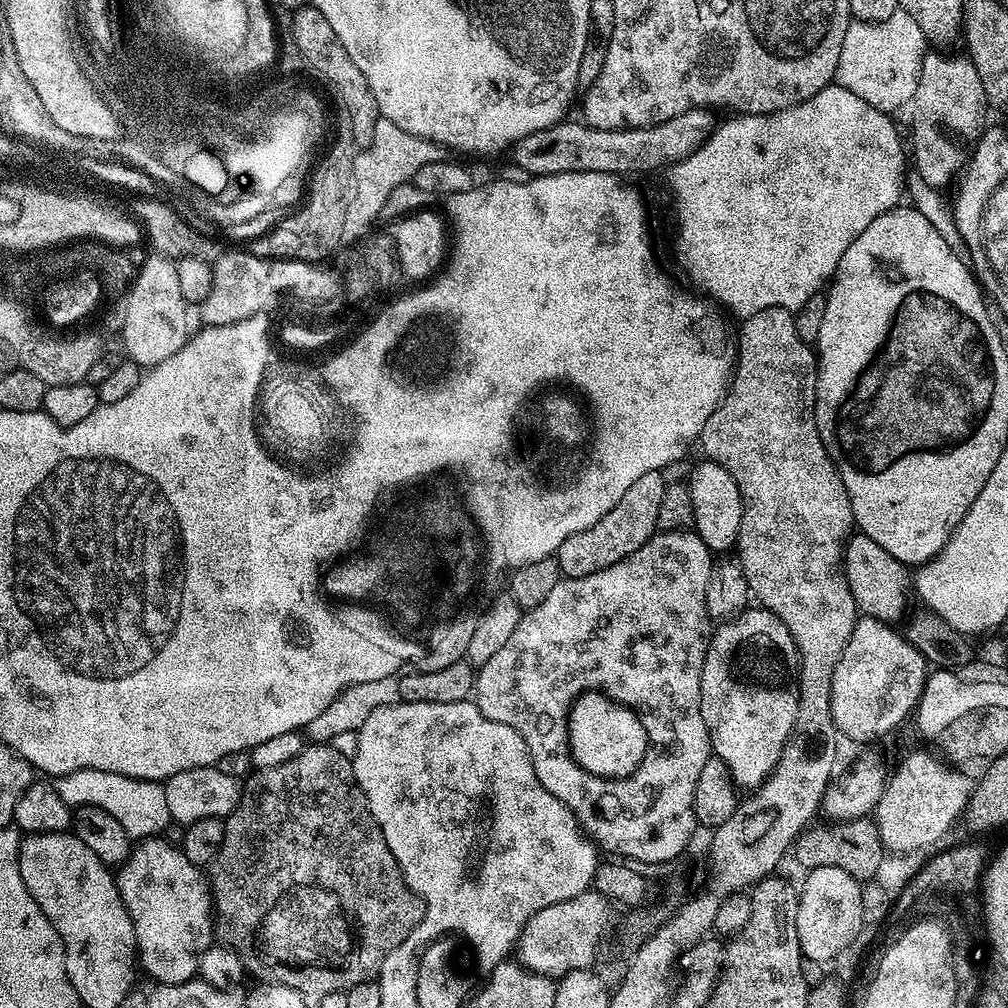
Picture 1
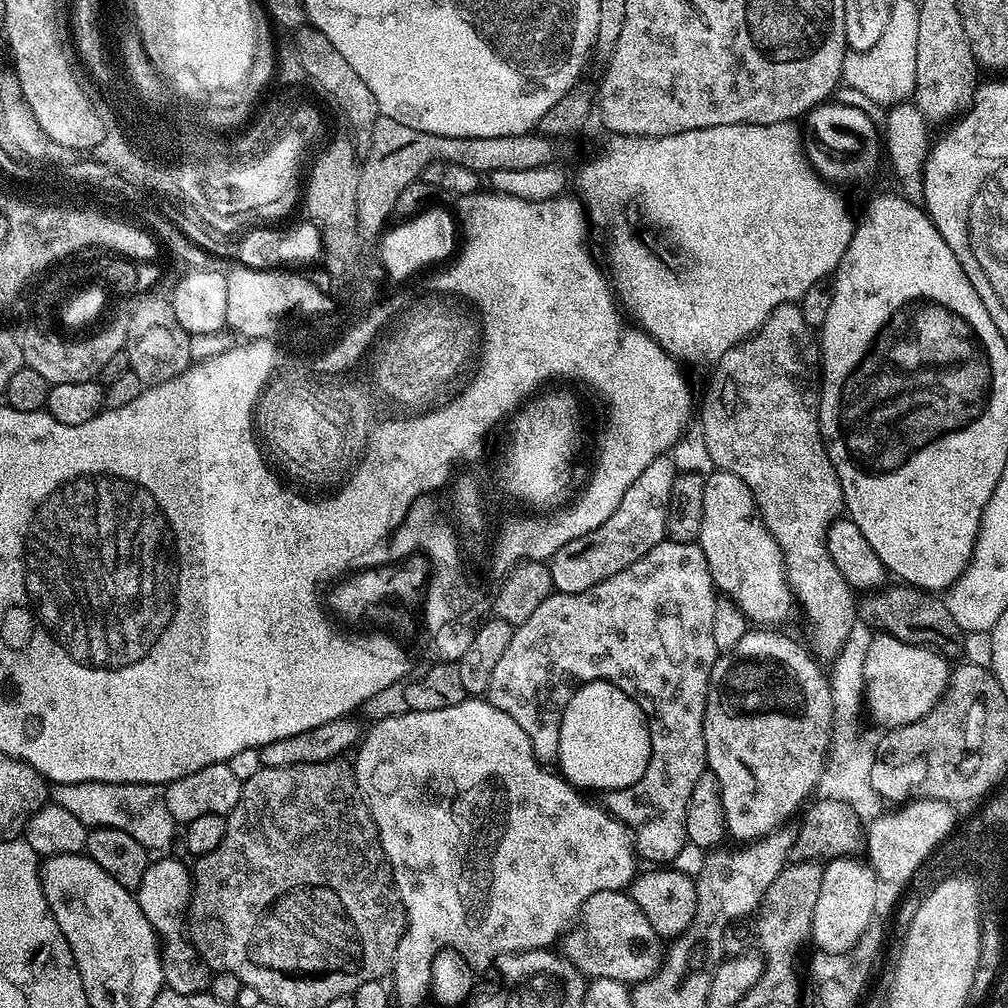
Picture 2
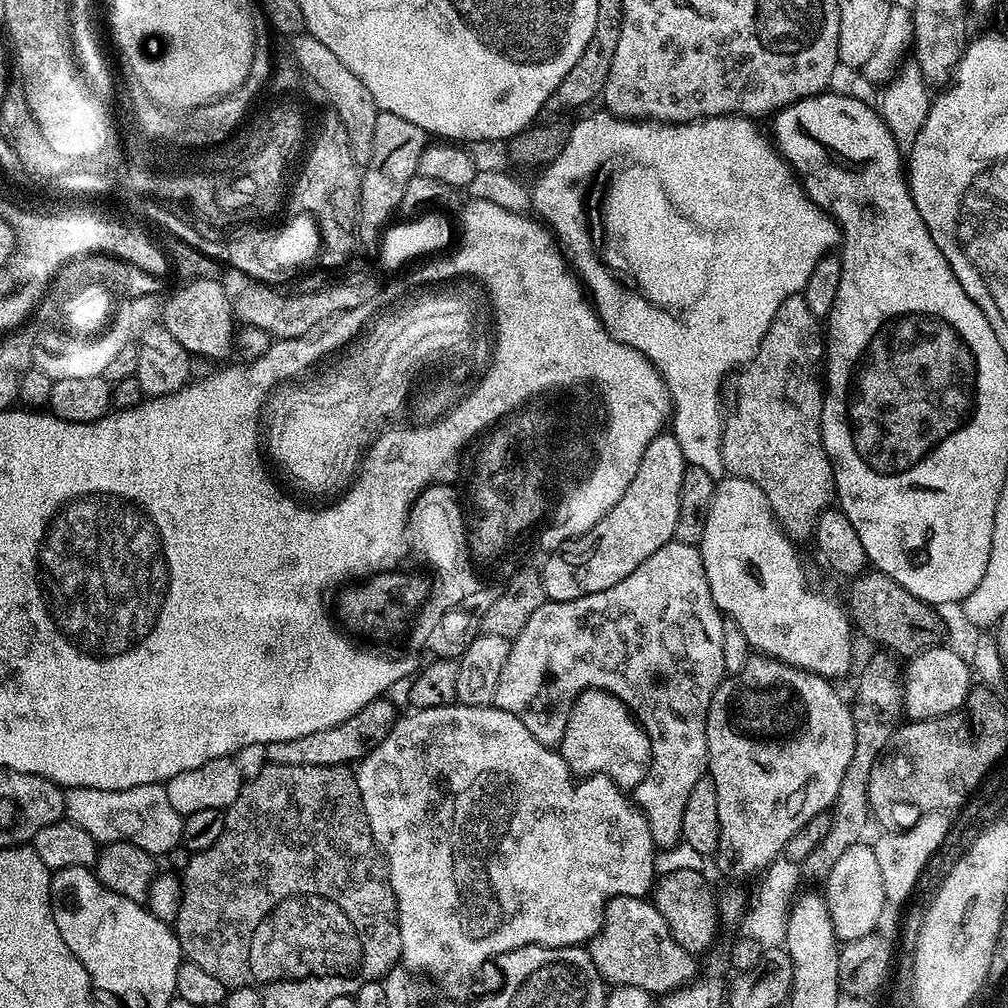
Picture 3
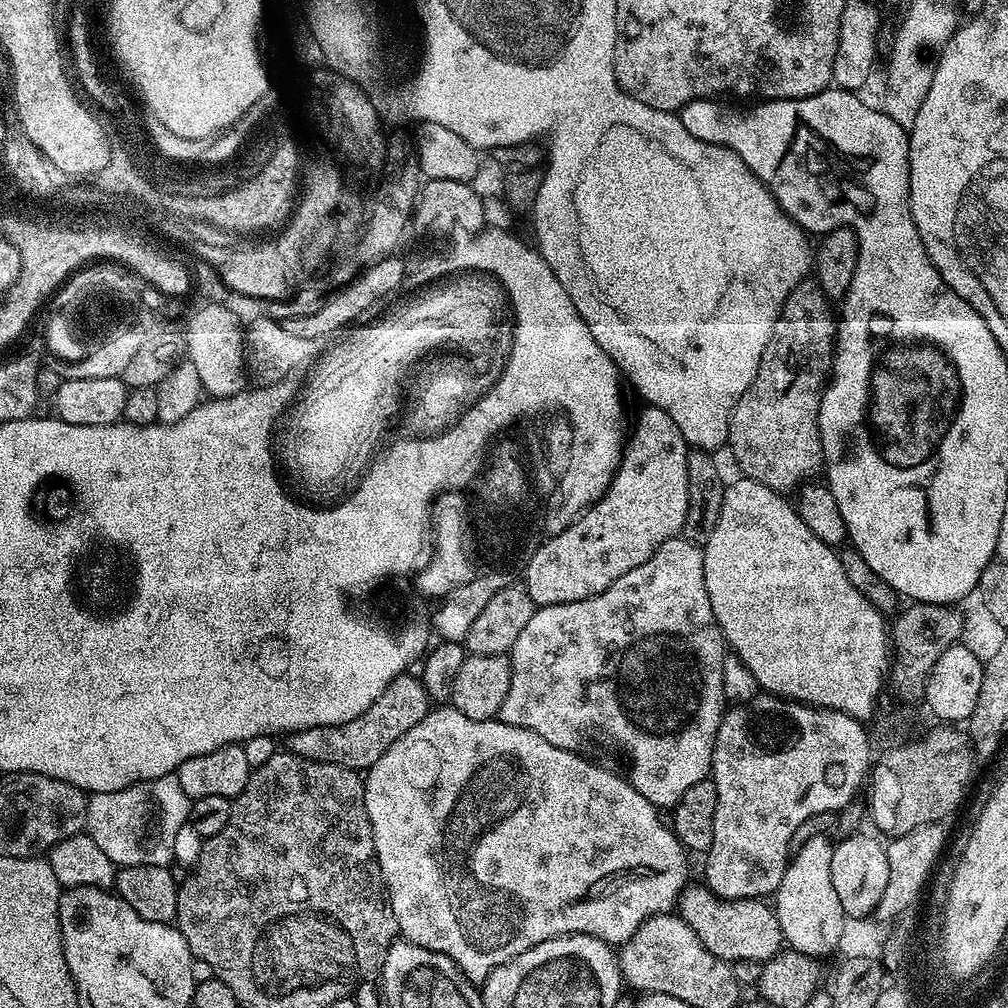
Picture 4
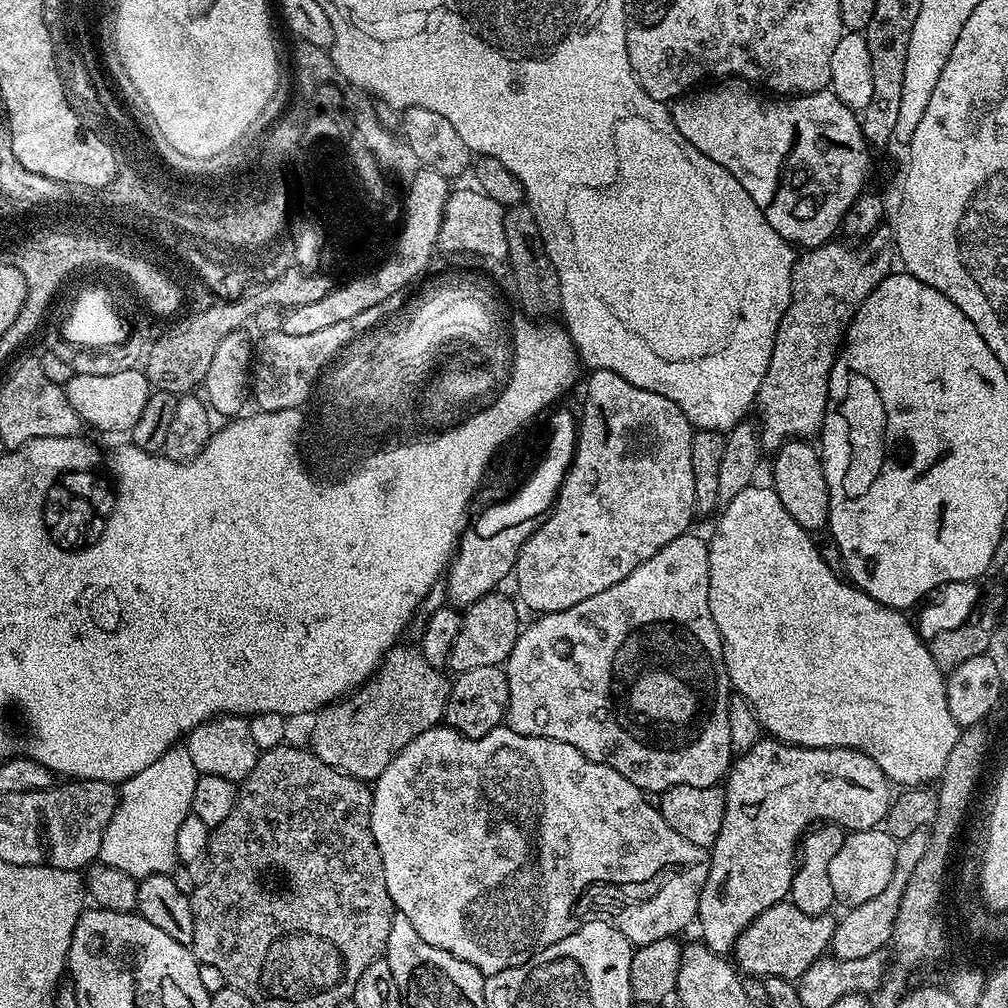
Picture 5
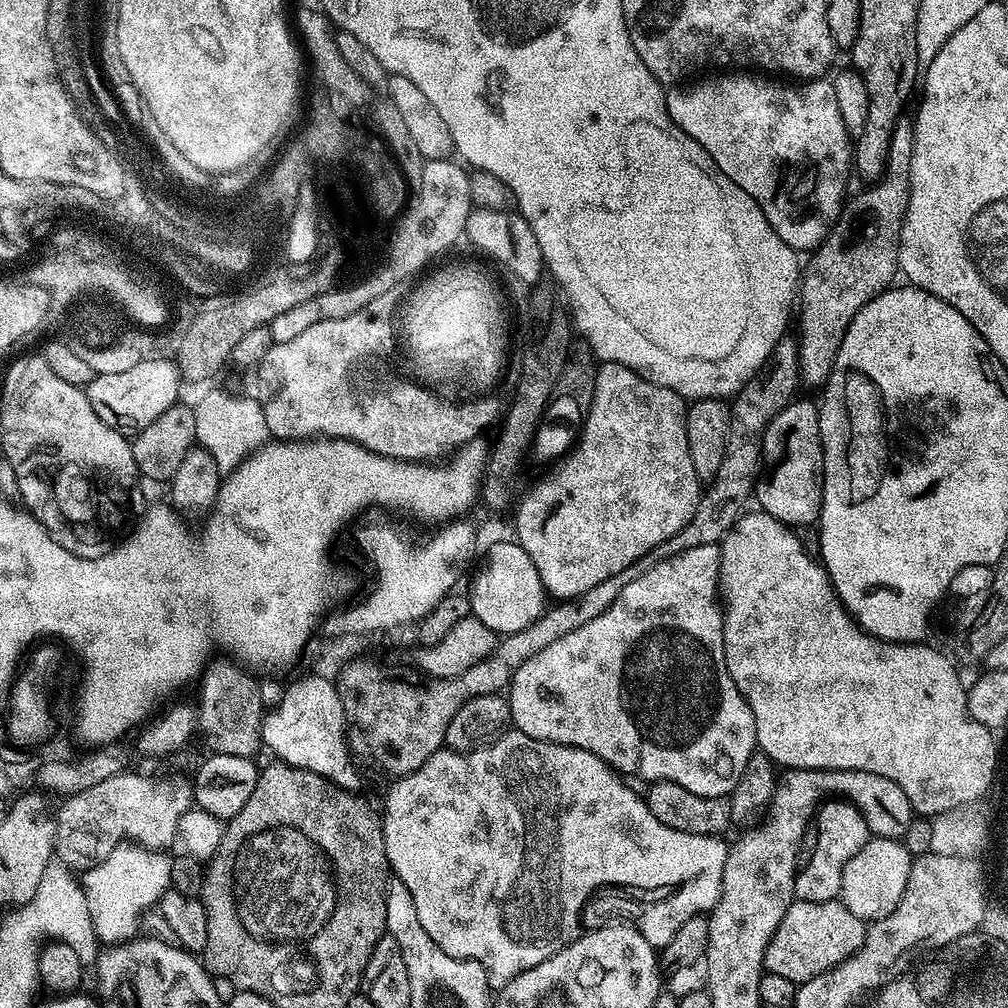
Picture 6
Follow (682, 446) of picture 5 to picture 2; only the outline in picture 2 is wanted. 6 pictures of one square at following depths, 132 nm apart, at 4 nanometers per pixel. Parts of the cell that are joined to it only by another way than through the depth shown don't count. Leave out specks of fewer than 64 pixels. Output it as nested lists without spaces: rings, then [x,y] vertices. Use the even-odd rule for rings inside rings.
[[[671,455],[654,458],[654,462],[630,482],[626,494],[622,494],[622,502],[618,502],[618,510],[614,510],[598,530],[590,530],[590,534],[566,542],[562,550],[553,554],[550,561],[553,589],[566,594],[582,594],[582,590],[606,582],[606,578],[626,570],[630,562],[638,562],[642,554],[650,554],[654,546],[661,544],[666,538],[666,514],[670,510],[670,490],[676,474],[676,461]]]

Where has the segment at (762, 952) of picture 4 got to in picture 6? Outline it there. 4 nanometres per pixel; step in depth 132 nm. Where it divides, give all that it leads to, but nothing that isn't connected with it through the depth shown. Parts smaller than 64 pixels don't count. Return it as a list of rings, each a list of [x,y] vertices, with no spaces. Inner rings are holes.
[[[793,899],[766,946],[764,971],[790,978],[790,982],[799,986],[852,956],[864,941],[865,931],[865,921],[854,918],[839,899],[826,902]]]

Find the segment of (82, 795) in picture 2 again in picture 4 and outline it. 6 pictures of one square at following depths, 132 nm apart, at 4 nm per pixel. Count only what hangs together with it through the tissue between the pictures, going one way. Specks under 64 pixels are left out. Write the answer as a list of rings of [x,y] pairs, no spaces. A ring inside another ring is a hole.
[[[175,775],[143,780],[137,784],[126,786],[113,792],[94,792],[88,796],[88,827],[86,832],[92,836],[99,849],[110,858],[116,866],[129,864],[163,864],[173,863],[176,852],[176,835],[179,834],[190,820],[190,801],[182,790]]]

